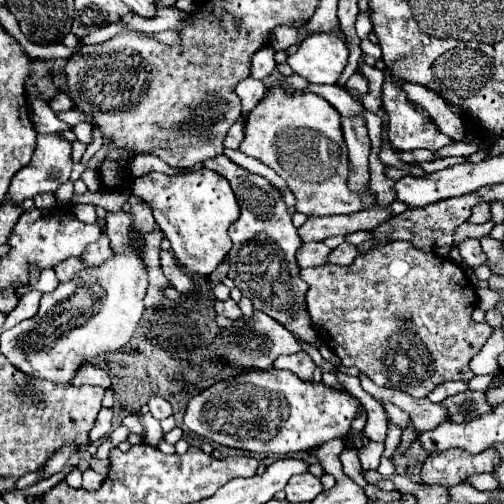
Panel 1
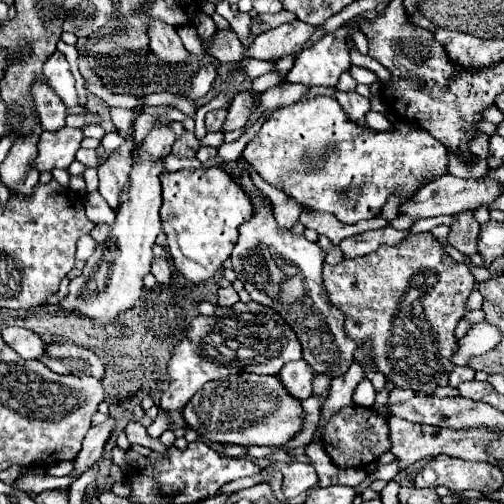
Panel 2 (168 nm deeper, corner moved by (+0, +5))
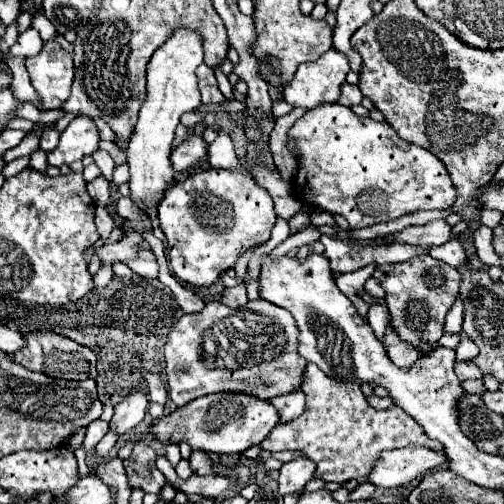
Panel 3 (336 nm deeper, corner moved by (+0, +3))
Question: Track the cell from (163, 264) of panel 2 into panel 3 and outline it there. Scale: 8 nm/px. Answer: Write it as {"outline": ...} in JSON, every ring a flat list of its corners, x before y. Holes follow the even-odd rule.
{"outline":[[142,243,140,247,140,257,132,263,128,263,132,267,132,271,136,271,138,275,146,277,146,279,156,279,158,277,158,261,154,251,150,249,148,243]]}

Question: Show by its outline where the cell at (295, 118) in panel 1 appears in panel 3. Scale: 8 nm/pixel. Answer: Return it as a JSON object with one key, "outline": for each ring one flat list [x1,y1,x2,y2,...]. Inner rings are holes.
{"outline":[[322,103,322,107,314,107,310,111,306,111,288,131,288,137,292,139,292,143,296,145,296,165,298,165,298,173,296,173,296,195,302,203,306,205,312,205,312,207,318,207,322,211,328,211,332,215,342,215,350,229,362,229,362,227,368,227,368,225,376,225,376,223,386,223,390,219,396,219,396,217,402,217,402,215,408,215,408,213,416,213,416,211,426,211,426,209,448,209,454,199,456,199,456,191,452,187,452,179,450,179,450,173,446,171,446,165,436,157,432,155,428,149,424,147,418,147,414,143,406,143,388,123,376,123,372,121,370,117,358,117,352,109,340,105,340,103]]}

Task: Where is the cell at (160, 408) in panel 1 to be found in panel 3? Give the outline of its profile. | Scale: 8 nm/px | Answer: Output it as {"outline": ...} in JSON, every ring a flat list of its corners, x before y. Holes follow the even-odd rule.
{"outline":[[264,299,248,301,246,307,236,309,212,301,202,311,184,315,170,331,164,355,168,397,178,407,218,391,244,391,272,399,300,387,306,369,306,361,298,355,294,317]]}

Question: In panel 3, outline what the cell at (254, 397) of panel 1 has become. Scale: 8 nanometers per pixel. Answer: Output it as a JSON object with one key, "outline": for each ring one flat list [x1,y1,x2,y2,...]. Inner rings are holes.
{"outline":[[214,393,208,397,198,397,174,413,162,417,152,425,150,431,164,443,186,441,192,449,222,455,244,453,252,445,260,445,278,423,278,409,272,407,272,403,266,399,258,399,246,393]]}

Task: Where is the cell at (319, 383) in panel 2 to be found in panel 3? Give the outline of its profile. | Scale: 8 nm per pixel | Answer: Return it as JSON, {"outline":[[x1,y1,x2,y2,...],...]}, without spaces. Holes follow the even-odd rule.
{"outline":[[308,365,302,379,302,391,308,399,306,411,290,423,278,423,272,435,266,437,260,447,266,451,302,451,314,463,322,463,316,465,316,477,322,477,324,481,346,483,350,479,366,477,366,471,374,467,374,459,378,459,378,453,382,451,400,449,406,445,422,445,436,451,442,449,442,445,438,441,432,441,422,431,422,427,418,427,418,423,414,423,414,419,410,419,410,415,406,415,406,411,402,411,400,407,384,409,382,415,380,411,372,409,358,383,332,381,318,367],[316,399,324,399,318,409]]}

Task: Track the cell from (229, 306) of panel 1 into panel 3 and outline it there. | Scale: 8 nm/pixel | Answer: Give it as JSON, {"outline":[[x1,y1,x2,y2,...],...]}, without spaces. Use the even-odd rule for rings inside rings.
{"outline":[[236,285,236,287,230,287,230,289,224,289,222,293,222,303,226,307,242,307,248,303,248,297,246,297,246,287,244,285]]}

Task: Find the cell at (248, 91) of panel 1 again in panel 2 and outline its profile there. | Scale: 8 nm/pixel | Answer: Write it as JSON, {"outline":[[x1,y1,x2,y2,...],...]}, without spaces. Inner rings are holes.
{"outline":[[238,93,228,109,228,119,222,127,222,133,226,131,234,131,234,129,242,129,248,123,250,113,256,107,256,97,252,93]]}

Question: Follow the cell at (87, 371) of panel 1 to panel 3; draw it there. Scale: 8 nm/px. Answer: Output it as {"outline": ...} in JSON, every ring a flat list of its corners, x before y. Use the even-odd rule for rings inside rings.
{"outline":[[34,331,24,335,26,345,22,347,22,351,18,351,16,355,12,355,12,359,32,371,40,371,44,375,50,377,58,377,58,379,74,379,74,381,82,381,82,379,96,379,96,353,84,345,74,343,68,337,56,335,56,333,44,333,44,331]]}

